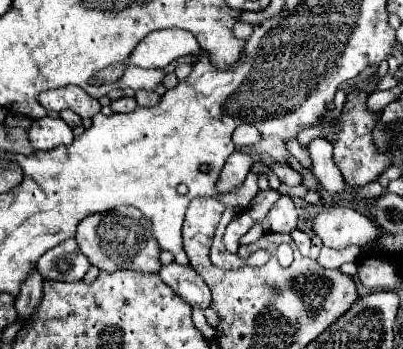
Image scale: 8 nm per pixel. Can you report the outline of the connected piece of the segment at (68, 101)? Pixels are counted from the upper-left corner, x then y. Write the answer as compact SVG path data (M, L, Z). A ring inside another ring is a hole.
M62 86L62 88L40 92L38 94L38 102L46 110L54 110L54 112L60 112L64 108L70 108L80 118L92 118L94 114L100 112L100 102L96 98L88 96L78 86Z

